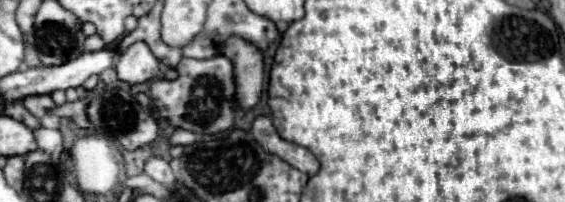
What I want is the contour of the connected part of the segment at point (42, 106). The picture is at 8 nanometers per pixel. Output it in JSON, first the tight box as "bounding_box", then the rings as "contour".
{"bounding_box":[23,95,57,117],"contour":[[[35,95],[35,97],[27,97],[25,101],[23,101],[23,105],[35,115],[35,117],[43,117],[43,115],[47,115],[51,109],[55,109],[57,105],[55,105],[55,101],[49,97],[49,95]]]}

